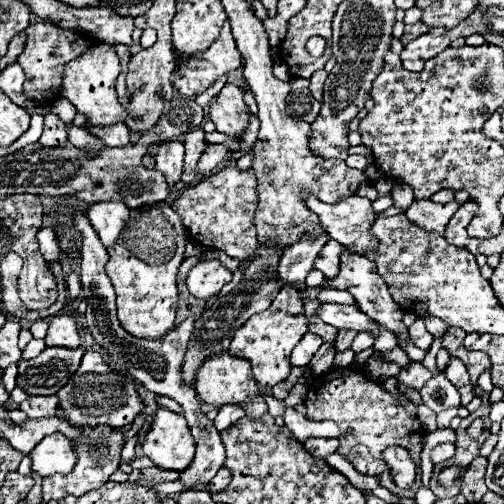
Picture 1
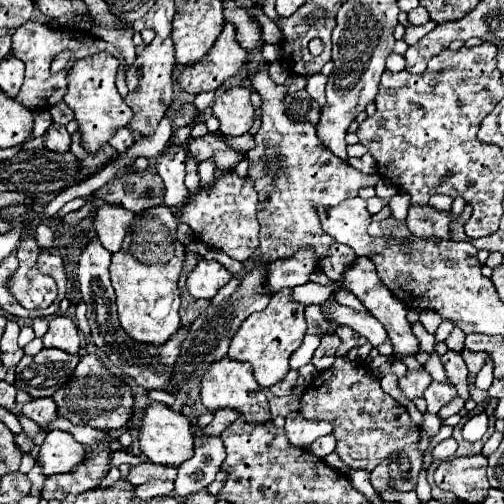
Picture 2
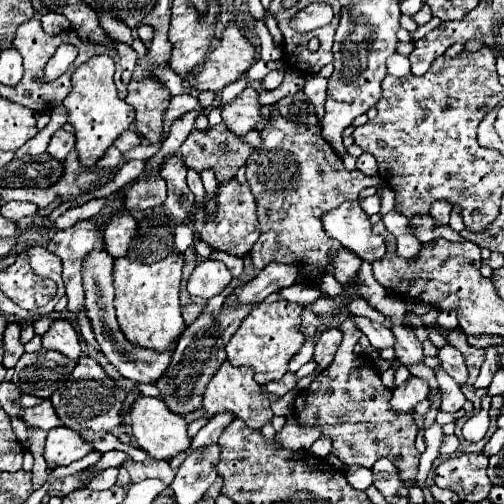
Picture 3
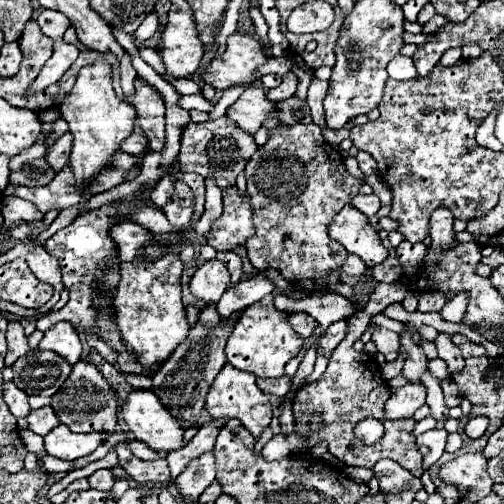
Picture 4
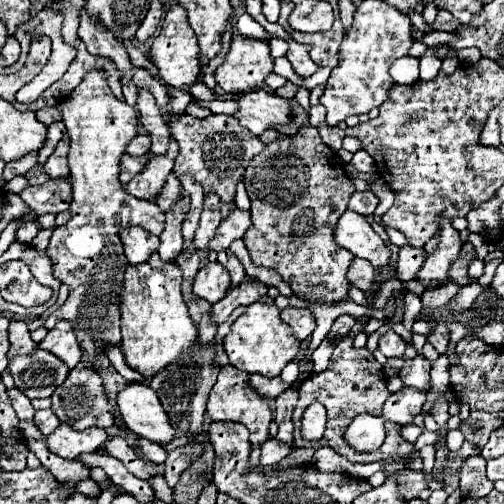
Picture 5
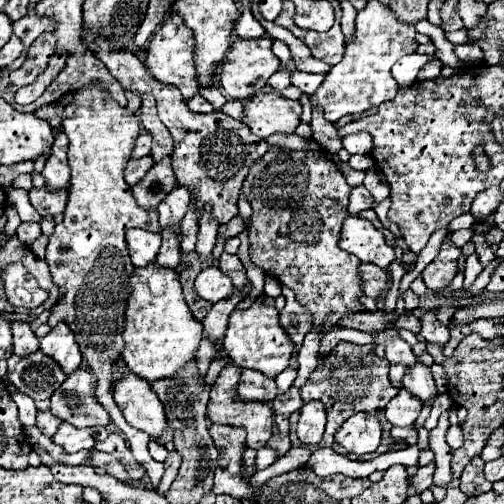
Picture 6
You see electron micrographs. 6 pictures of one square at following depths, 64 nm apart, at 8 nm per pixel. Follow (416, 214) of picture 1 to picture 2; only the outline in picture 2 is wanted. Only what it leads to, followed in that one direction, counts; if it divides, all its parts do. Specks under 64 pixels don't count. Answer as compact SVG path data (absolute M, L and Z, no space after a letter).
M412 206L408 210L406 220L408 230L418 238L450 238L450 226L448 226L448 212L436 212L430 206Z

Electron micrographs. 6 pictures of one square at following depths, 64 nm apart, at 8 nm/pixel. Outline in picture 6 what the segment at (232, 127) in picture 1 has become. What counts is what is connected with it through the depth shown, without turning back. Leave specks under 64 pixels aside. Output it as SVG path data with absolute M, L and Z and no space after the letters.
M258 92L244 106L244 124L252 134L268 138L272 134L294 134L300 124L302 104L278 96L278 92Z

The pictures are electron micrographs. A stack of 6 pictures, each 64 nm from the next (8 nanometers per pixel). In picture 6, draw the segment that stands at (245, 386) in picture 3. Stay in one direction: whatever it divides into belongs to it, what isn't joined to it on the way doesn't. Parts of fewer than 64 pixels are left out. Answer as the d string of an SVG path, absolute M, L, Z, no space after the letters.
M226 366L218 380L214 382L212 390L210 390L210 400L208 400L208 418L214 424L228 424L228 426L236 426L236 428L244 428L246 430L246 446L260 450L272 436L272 426L274 426L274 418L272 418L272 410L268 404L260 404L260 402L250 402L244 404L238 400L236 396L236 384L240 380L240 368L238 366Z

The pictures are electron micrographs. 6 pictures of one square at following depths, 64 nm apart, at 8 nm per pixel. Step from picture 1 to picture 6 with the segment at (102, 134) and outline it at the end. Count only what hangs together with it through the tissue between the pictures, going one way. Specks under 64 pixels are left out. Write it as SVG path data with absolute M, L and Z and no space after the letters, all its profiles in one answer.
M148 132L140 134L136 144L134 144L134 150L132 150L132 158L138 160L142 156L148 156L150 154L150 142L152 142L152 136L148 136Z

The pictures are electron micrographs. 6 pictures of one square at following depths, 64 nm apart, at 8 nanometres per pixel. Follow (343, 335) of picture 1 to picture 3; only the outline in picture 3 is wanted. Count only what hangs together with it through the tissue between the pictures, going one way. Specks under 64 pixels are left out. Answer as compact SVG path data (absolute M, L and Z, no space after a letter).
M348 316L340 324L340 328L344 332L344 340L342 340L332 364L324 372L318 374L314 384L308 388L310 394L306 394L308 396L306 400L300 400L296 396L294 414L296 414L298 420L302 420L302 426L320 426L322 436L328 436L332 440L332 454L336 458L340 458L344 464L348 464L348 466L358 464L358 466L364 466L364 468L372 468L374 462L380 456L386 456L400 470L404 480L414 480L416 474L418 474L418 458L420 458L420 454L414 448L414 438L416 438L416 432L418 432L416 422L414 422L411 414L394 414L390 410L388 402L390 402L392 392L386 386L382 386L380 372L374 368L374 364L366 356L352 352L352 338L362 336L360 328L356 328L356 324L354 324L354 318L356 316Z

